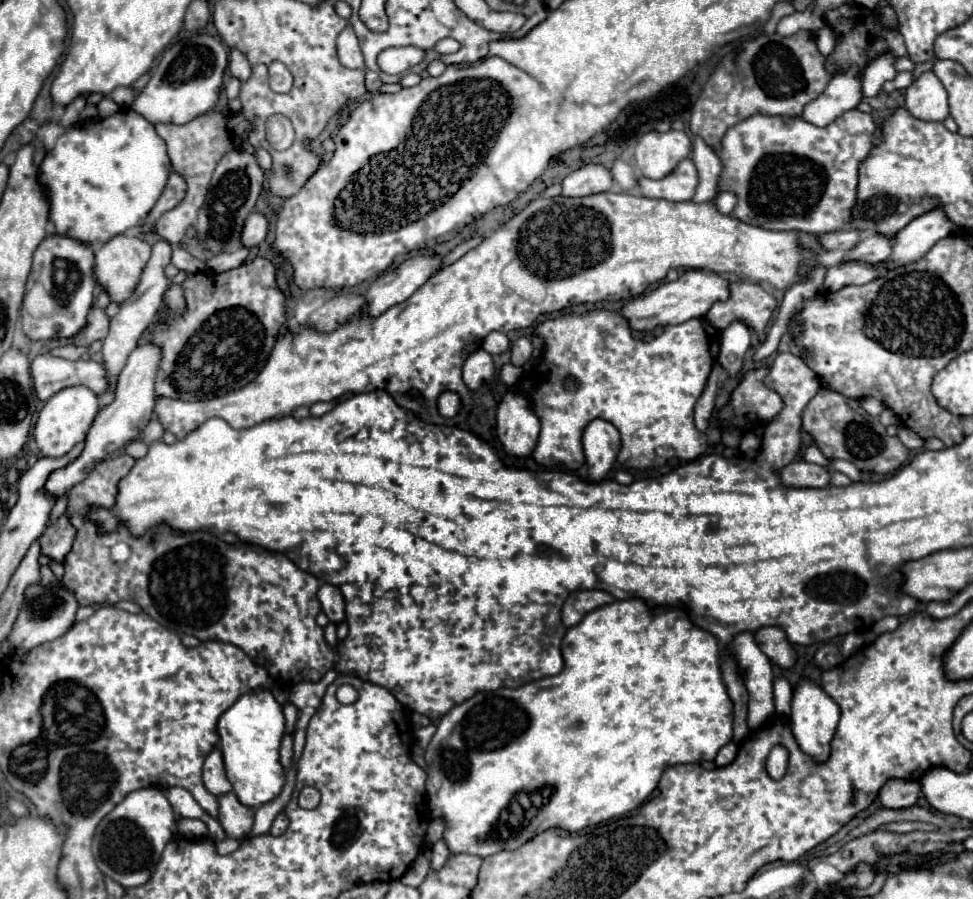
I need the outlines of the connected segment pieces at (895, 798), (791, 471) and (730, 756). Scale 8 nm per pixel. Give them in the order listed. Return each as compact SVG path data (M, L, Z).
M888 780L884 788L880 788L880 802L886 808L908 808L916 804L920 796L920 784L914 780Z
M794 460L778 470L784 486L792 488L824 488L830 484L830 472L824 466L810 464L804 460Z
M730 742L724 748L720 748L720 752L718 752L714 762L716 762L716 766L726 766L726 764L730 764L736 758L736 754L738 754L738 746L734 742Z

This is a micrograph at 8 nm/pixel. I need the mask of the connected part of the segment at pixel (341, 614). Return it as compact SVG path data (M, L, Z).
M322 584L318 590L318 600L330 622L334 622L334 624L344 622L346 612L344 612L344 596L342 596L340 588L336 588L334 584Z

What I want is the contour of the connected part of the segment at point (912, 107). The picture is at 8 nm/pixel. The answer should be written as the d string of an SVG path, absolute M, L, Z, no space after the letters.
M924 72L906 88L906 110L924 122L944 122L950 116L948 96L934 72Z

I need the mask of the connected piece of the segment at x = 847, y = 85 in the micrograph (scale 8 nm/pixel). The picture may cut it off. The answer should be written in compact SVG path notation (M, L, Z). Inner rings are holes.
M852 68L844 74L836 74L828 88L804 108L804 120L816 126L826 126L846 110L858 108L860 100L860 76L858 68Z

